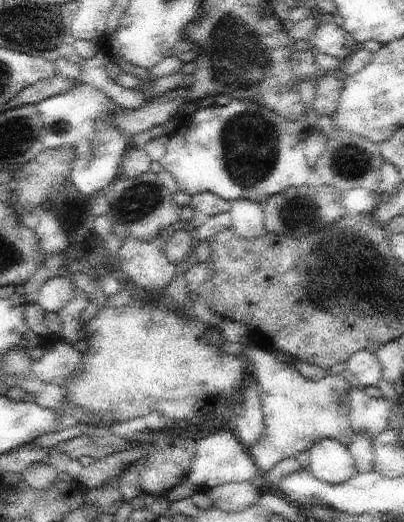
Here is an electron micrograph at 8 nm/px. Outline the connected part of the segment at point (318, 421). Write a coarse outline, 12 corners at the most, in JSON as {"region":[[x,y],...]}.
{"region":[[251,341],[264,433],[261,474],[318,440],[345,446],[351,379],[310,381]]}

